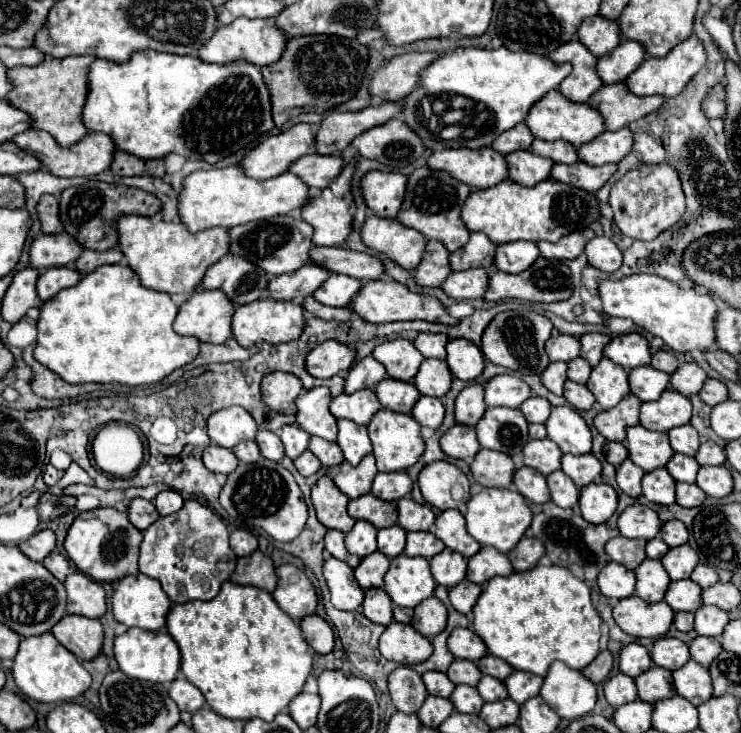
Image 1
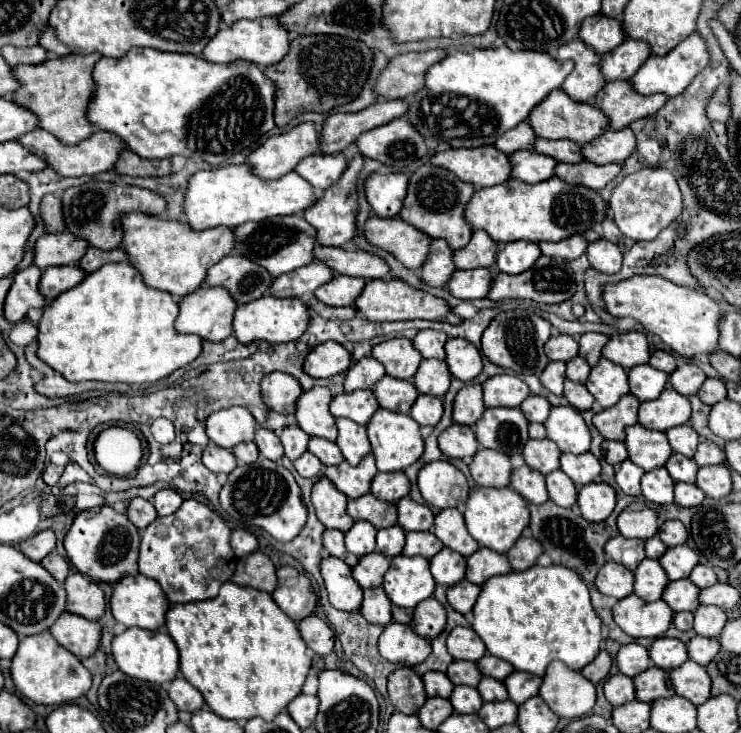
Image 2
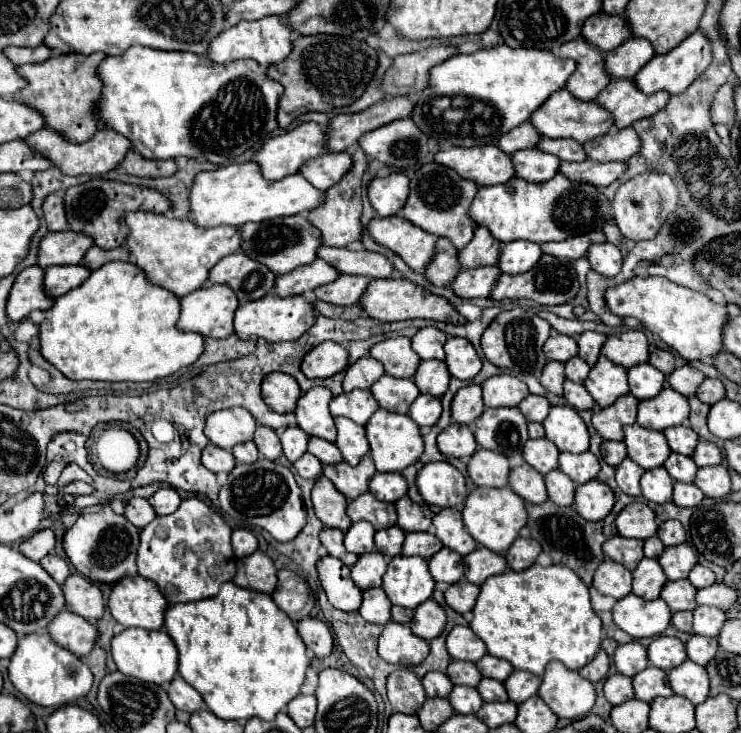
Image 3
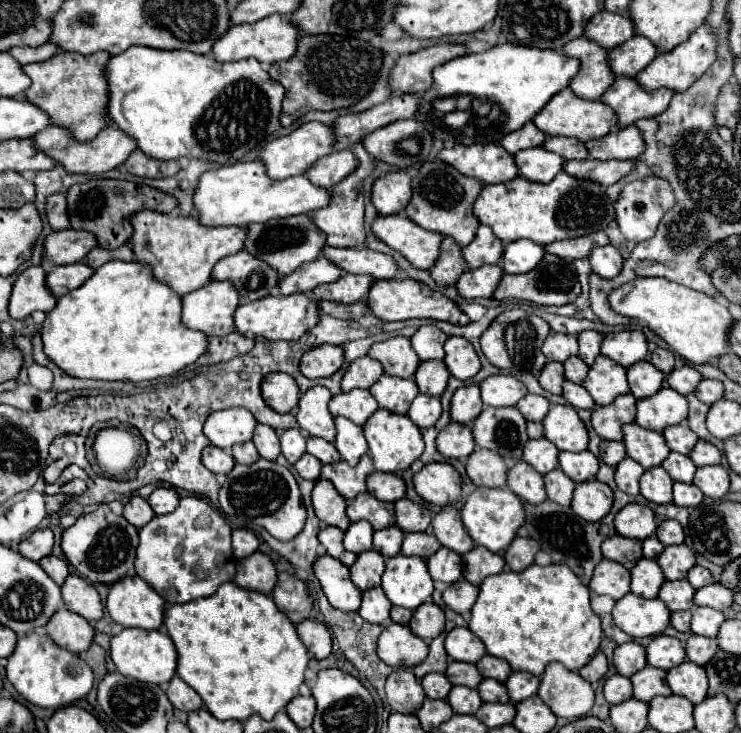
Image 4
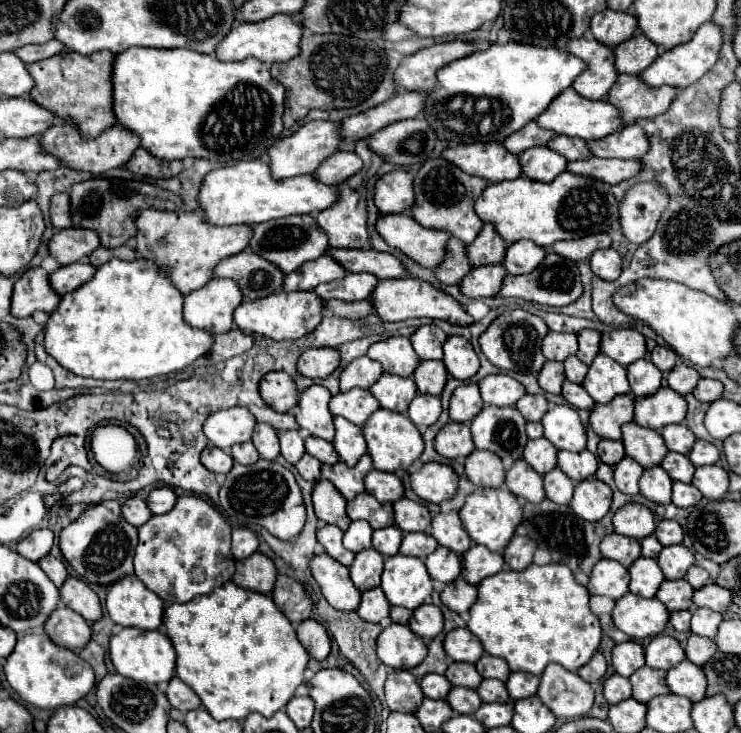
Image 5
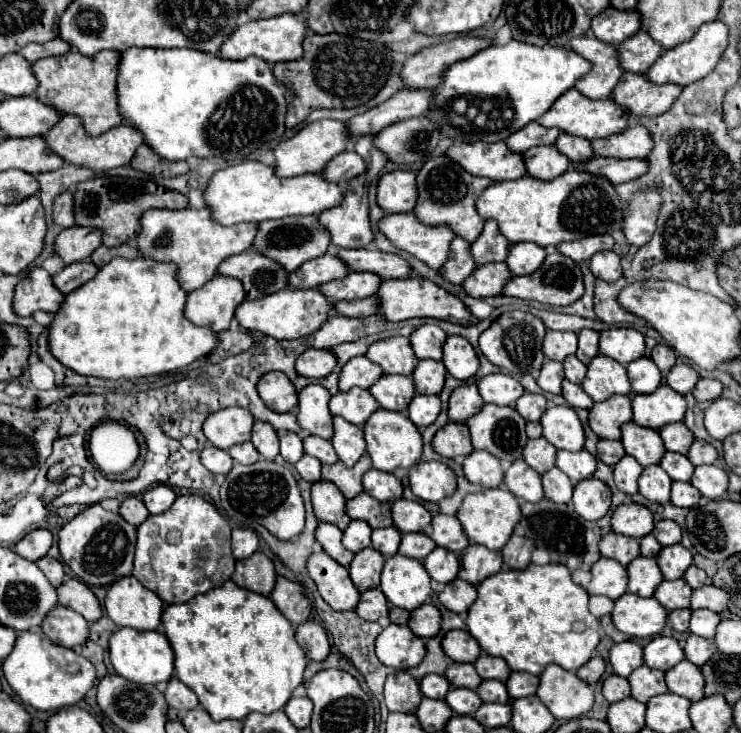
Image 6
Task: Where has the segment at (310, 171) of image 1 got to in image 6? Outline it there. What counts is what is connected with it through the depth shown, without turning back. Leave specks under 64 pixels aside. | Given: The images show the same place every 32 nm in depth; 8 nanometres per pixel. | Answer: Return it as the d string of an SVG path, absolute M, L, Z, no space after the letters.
M344 150L340 152L340 156L332 158L328 162L328 168L324 168L324 172L320 172L328 182L336 182L336 184L346 184L348 180L352 180L354 176L362 174L366 170L364 160L352 152L352 150Z

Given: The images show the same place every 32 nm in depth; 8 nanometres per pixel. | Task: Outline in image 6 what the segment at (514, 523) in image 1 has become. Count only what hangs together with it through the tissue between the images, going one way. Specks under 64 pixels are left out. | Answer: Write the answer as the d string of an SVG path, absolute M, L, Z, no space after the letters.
M506 488L474 492L464 498L464 504L458 510L458 520L462 522L462 528L468 534L470 542L476 542L494 552L500 552L504 548L504 544L508 542L508 538L512 536L514 526L520 520L520 504L516 500L516 496L512 492L508 492Z

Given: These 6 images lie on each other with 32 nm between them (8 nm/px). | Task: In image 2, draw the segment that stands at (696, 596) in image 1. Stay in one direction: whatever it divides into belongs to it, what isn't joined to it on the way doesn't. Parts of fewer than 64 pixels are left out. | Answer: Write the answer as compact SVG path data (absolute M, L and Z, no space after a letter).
M676 580L670 582L664 590L662 600L674 610L674 612L682 612L682 610L690 610L694 612L700 602L698 602L698 592L700 588L696 584L692 584L690 580Z

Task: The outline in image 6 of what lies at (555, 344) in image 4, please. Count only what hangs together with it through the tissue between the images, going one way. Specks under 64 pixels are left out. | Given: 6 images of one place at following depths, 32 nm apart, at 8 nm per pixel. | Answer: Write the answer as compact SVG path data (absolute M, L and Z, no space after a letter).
M548 332L544 338L544 346L542 352L548 360L558 360L562 362L566 356L574 354L578 348L578 340L576 334L572 332Z

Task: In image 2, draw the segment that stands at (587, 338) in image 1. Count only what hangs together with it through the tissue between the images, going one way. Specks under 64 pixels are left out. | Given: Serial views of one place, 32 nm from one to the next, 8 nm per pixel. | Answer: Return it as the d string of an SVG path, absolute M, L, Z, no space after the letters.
M588 332L588 334L582 334L580 336L580 356L590 364L590 366L596 366L600 356L602 356L602 348L604 344L608 342L610 338L606 334L594 334L594 332Z

